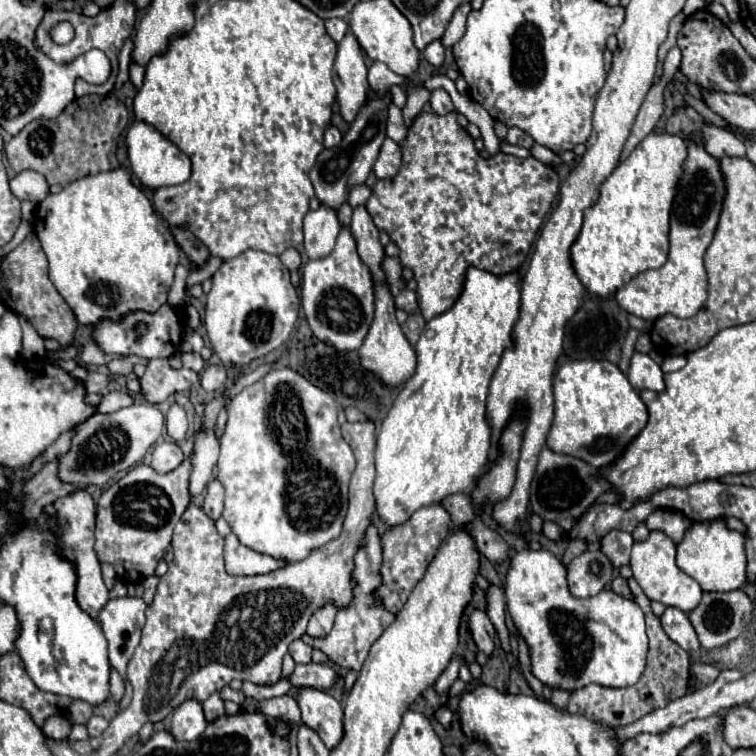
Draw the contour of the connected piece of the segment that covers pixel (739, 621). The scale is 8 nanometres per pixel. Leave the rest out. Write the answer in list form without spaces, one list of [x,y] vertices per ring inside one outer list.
[[[740,589],[728,591],[728,593],[704,593],[700,605],[696,609],[692,609],[692,613],[688,613],[688,617],[690,617],[690,621],[692,621],[692,625],[698,633],[698,639],[702,643],[702,647],[706,651],[712,651],[712,649],[720,649],[722,645],[736,639],[740,635],[740,631],[750,623],[752,601]]]

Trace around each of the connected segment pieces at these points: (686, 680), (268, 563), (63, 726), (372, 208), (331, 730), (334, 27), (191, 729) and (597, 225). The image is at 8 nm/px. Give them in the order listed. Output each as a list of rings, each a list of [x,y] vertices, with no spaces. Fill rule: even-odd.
[[[634,577],[628,579],[628,587],[634,595],[634,601],[640,605],[640,609],[646,615],[646,627],[648,627],[648,639],[650,639],[648,661],[646,661],[646,669],[644,669],[640,681],[636,685],[620,687],[620,689],[602,687],[602,685],[586,685],[572,693],[570,703],[566,707],[566,711],[572,715],[584,715],[592,721],[602,721],[604,725],[612,725],[612,727],[634,723],[636,719],[644,717],[646,713],[650,713],[658,707],[664,707],[672,699],[678,699],[678,697],[690,693],[690,685],[696,683],[696,679],[692,675],[688,675],[690,655],[682,647],[678,647],[674,641],[668,639],[668,635],[664,633],[664,629],[660,625],[660,619],[650,609],[650,599],[644,595],[642,587],[636,583]]]
[[[234,533],[226,537],[224,559],[226,559],[226,571],[230,575],[264,575],[288,565],[288,561],[284,559],[274,559],[270,555],[262,555],[254,549],[248,549],[238,541]]]
[[[56,715],[56,717],[48,717],[42,731],[52,739],[66,739],[70,733],[70,727],[72,723],[64,715]]]
[[[420,113],[400,147],[404,155],[402,169],[396,177],[376,183],[366,209],[374,217],[376,227],[388,231],[390,239],[398,245],[402,265],[414,271],[414,279],[418,281],[418,305],[424,319],[430,321],[454,305],[470,265],[490,273],[518,271],[558,193],[558,175],[534,157],[520,159],[504,153],[482,157],[470,133],[456,121],[456,113],[444,117]]]
[[[310,687],[300,689],[296,699],[302,711],[302,723],[312,727],[328,749],[334,749],[340,743],[340,737],[344,737],[342,705],[326,691]]]
[[[328,19],[326,21],[326,31],[334,41],[342,41],[344,35],[348,33],[348,23],[344,19]]]
[[[186,699],[180,707],[174,709],[170,733],[180,741],[194,741],[204,733],[208,721],[204,717],[202,703],[196,699]]]
[[[650,133],[602,183],[600,197],[584,211],[582,231],[570,249],[576,275],[590,293],[608,297],[634,275],[664,265],[668,259],[668,217],[686,155],[684,137]]]

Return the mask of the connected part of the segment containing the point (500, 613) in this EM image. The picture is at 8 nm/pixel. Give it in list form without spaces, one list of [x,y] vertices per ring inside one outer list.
[[[490,585],[488,589],[488,617],[500,637],[500,641],[506,645],[508,639],[510,639],[510,633],[506,629],[506,623],[504,623],[504,609],[506,609],[506,601],[504,601],[504,593],[500,587],[496,585]]]

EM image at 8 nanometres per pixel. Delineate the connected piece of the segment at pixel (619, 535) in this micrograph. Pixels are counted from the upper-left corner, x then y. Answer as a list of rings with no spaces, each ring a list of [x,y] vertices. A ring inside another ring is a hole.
[[[612,529],[602,537],[602,547],[600,551],[612,561],[614,567],[620,565],[628,565],[630,561],[630,549],[632,549],[632,535],[628,531],[620,531],[620,529]]]

